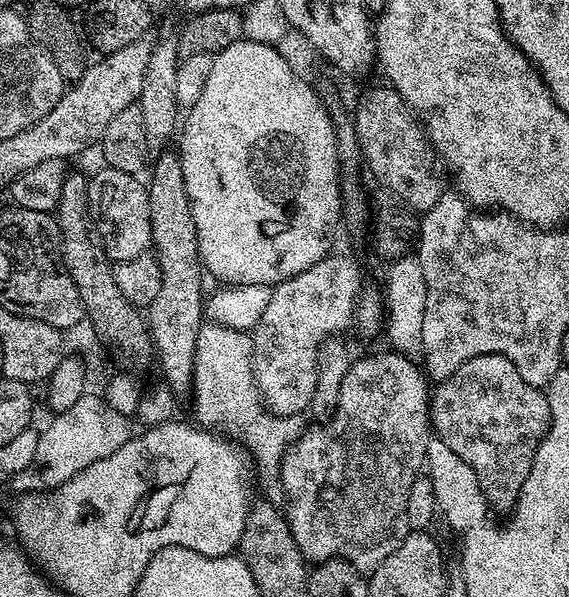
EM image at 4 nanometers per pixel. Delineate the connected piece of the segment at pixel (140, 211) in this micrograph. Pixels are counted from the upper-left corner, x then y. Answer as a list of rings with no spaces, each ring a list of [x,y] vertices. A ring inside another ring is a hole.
[[[102,166],[95,176],[89,177],[90,182],[90,215],[94,217],[94,224],[98,228],[98,237],[102,239],[102,248],[111,262],[136,258],[140,254],[151,251],[152,222],[149,214],[149,194],[147,185],[137,175],[130,175],[124,170],[109,166]]]

